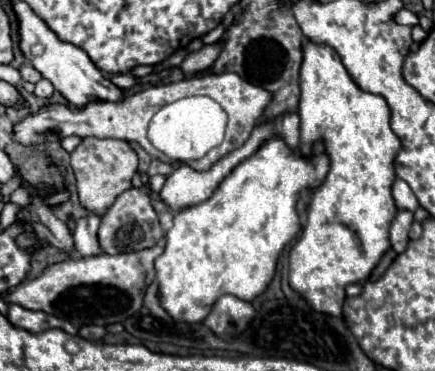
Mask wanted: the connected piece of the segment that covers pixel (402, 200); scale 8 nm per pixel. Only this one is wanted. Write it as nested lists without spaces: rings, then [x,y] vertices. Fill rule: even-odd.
[[[395,178],[395,182],[393,182],[393,200],[395,200],[395,206],[399,208],[399,210],[409,210],[409,212],[415,212],[417,208],[419,208],[419,204],[417,204],[417,198],[413,196],[411,198],[411,188],[409,188],[409,184],[405,184],[401,178]]]

